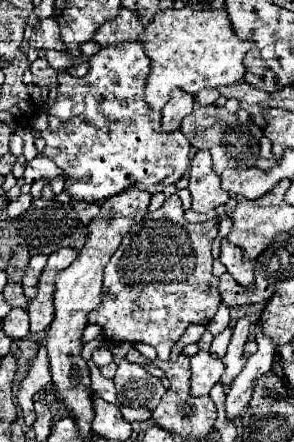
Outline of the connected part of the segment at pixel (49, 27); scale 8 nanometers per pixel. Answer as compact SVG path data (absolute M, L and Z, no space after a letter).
M43 19L33 27L29 45L37 51L41 49L55 49L55 51L63 51L65 45L61 43L61 35L59 35L59 25L55 19Z

